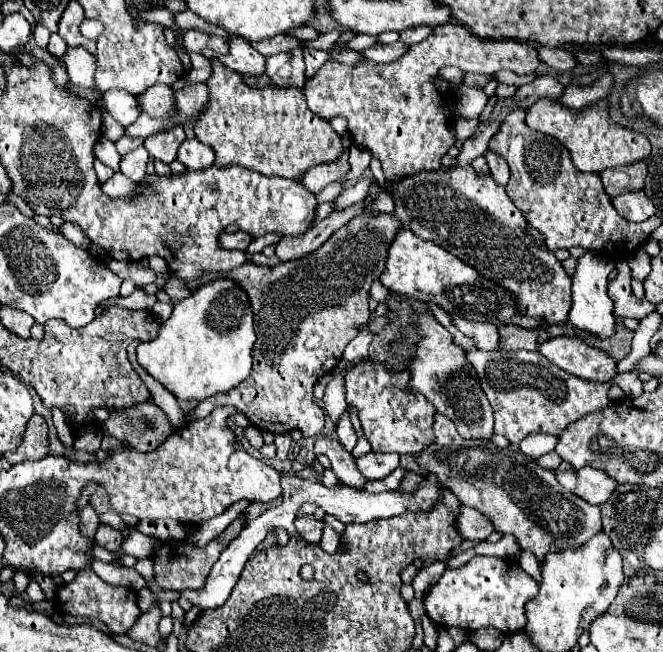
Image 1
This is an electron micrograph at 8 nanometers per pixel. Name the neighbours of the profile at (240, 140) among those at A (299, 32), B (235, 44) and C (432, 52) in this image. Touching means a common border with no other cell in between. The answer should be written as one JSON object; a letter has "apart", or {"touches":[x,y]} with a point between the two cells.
{"A":"apart","B":{"touches":[230,68]},"C":{"touches":[311,109]}}

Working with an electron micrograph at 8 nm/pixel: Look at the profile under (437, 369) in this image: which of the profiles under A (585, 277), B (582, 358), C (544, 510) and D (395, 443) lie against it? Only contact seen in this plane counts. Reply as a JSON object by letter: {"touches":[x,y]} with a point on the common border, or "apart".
{"A":"apart","B":"apart","C":{"touches":[458,431]},"D":{"touches":[419,391]}}

